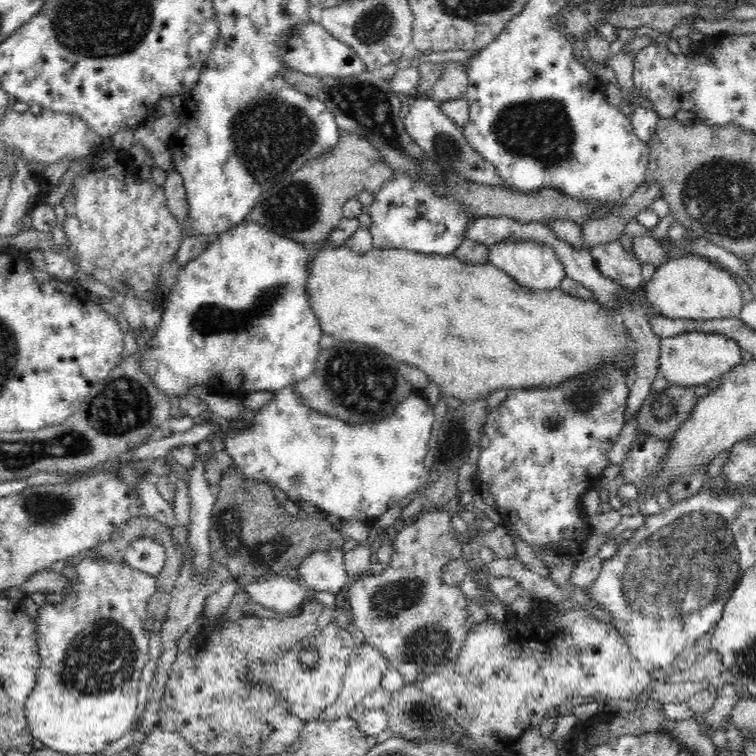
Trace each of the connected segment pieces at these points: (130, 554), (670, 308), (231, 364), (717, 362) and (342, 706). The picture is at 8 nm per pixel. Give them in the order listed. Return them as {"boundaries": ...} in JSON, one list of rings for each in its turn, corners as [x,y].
{"boundaries":[[[[138,538],[125,549],[123,562],[134,570],[158,578],[162,574],[165,561],[168,560],[167,549],[160,540]]],[[[699,256],[672,260],[655,272],[646,285],[646,302],[668,318],[714,320],[738,316],[742,292],[735,276],[718,267],[715,262]]],[[[246,220],[216,236],[216,240],[205,245],[202,252],[198,258],[180,270],[178,280],[170,292],[170,302],[166,302],[166,308],[163,308],[162,325],[159,327],[159,332],[147,346],[146,353],[142,354],[142,369],[152,377],[156,387],[168,395],[180,396],[188,393],[190,385],[204,385],[211,393],[240,397],[247,392],[258,390],[274,392],[285,386],[292,386],[296,381],[308,377],[314,370],[314,363],[320,350],[318,342],[324,334],[322,329],[318,329],[318,322],[310,310],[310,298],[305,296],[305,278],[310,270],[312,256],[314,256],[312,250],[309,250],[307,245],[300,246],[297,242],[274,234],[264,226]]],[[[687,333],[664,338],[660,342],[659,369],[670,385],[690,387],[706,385],[742,360],[739,344],[724,335]]],[[[360,641],[344,672],[343,688],[338,699],[320,720],[336,720],[352,714],[356,706],[381,685],[389,669],[390,663],[382,651]]]]}

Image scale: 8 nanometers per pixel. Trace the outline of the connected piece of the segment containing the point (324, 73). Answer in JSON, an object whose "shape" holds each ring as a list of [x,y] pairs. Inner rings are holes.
{"shape":[[[315,20],[300,26],[294,38],[286,44],[282,52],[282,61],[289,70],[298,71],[318,78],[348,78],[366,72],[366,63],[344,42],[330,36]]]}

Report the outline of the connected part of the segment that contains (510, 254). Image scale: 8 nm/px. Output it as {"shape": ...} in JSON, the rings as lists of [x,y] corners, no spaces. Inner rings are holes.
{"shape":[[[501,240],[487,246],[486,263],[504,272],[516,284],[524,286],[526,290],[542,292],[542,290],[556,290],[564,278],[565,265],[558,257],[557,250],[548,243],[538,241]]]}

